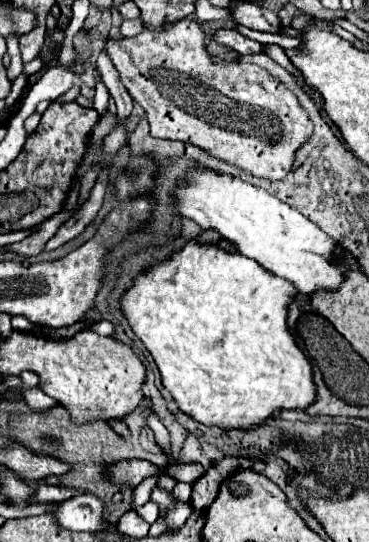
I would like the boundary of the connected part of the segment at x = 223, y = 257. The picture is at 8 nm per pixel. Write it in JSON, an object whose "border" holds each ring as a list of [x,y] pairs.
{"border":[[[190,242],[186,244],[184,250],[172,254],[172,258],[168,262],[162,262],[154,268],[150,268],[148,272],[140,274],[134,282],[134,288],[128,290],[126,296],[122,296],[122,310],[130,322],[130,326],[134,328],[136,336],[144,342],[144,346],[150,350],[150,354],[154,356],[154,362],[158,364],[164,388],[172,392],[176,404],[180,406],[182,412],[186,412],[188,416],[192,416],[194,420],[206,424],[206,426],[218,426],[222,430],[252,430],[264,424],[264,420],[276,416],[282,410],[306,410],[308,406],[314,404],[316,400],[316,386],[314,386],[314,378],[312,378],[312,362],[306,356],[306,352],[298,346],[296,336],[290,332],[286,320],[288,320],[288,308],[290,304],[298,298],[298,288],[274,274],[266,274],[266,270],[262,270],[262,266],[258,266],[254,260],[248,260],[246,256],[238,254],[238,252],[226,252],[218,246],[212,244],[198,244],[198,242]]]}

